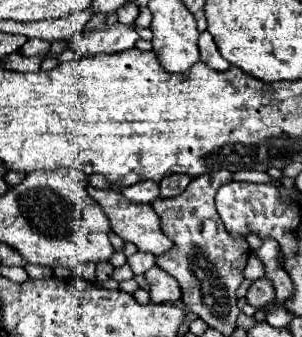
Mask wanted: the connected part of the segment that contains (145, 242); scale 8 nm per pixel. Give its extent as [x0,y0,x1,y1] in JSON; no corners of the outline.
[87,186,173,256]

